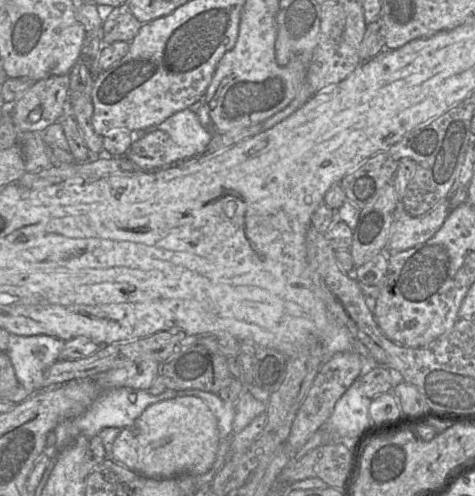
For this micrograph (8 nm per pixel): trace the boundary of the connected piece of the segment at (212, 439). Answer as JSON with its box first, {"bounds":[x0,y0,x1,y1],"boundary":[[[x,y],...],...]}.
{"bounds":[110,396,220,479],"boundary":[[[180,396],[148,406],[135,422],[121,429],[112,445],[110,458],[144,477],[167,479],[182,474],[199,476],[213,466],[220,444],[218,422],[210,408],[195,396]]]}

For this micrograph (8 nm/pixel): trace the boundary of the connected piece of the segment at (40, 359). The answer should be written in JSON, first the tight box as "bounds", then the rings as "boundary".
{"bounds":[6,334,65,393],"boundary":[[[44,334],[10,335],[6,353],[13,365],[18,384],[31,393],[43,390],[44,374],[60,359],[65,343]]]}

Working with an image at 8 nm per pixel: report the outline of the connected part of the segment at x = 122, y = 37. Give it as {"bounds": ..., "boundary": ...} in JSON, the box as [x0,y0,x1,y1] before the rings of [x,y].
{"bounds":[102,3,143,44],"boundary":[[[127,3],[114,7],[109,13],[102,13],[103,19],[103,44],[111,44],[115,41],[131,42],[143,25],[131,12]]]}

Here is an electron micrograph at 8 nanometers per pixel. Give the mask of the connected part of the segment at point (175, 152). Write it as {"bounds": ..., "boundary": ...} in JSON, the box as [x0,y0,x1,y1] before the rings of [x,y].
{"bounds":[125,108,213,171],"boundary":[[[187,108],[174,113],[159,124],[131,131],[130,138],[135,141],[154,130],[162,130],[169,135],[168,146],[161,157],[142,157],[130,151],[125,154],[142,171],[162,169],[202,155],[213,134],[201,125],[196,112]]]}

